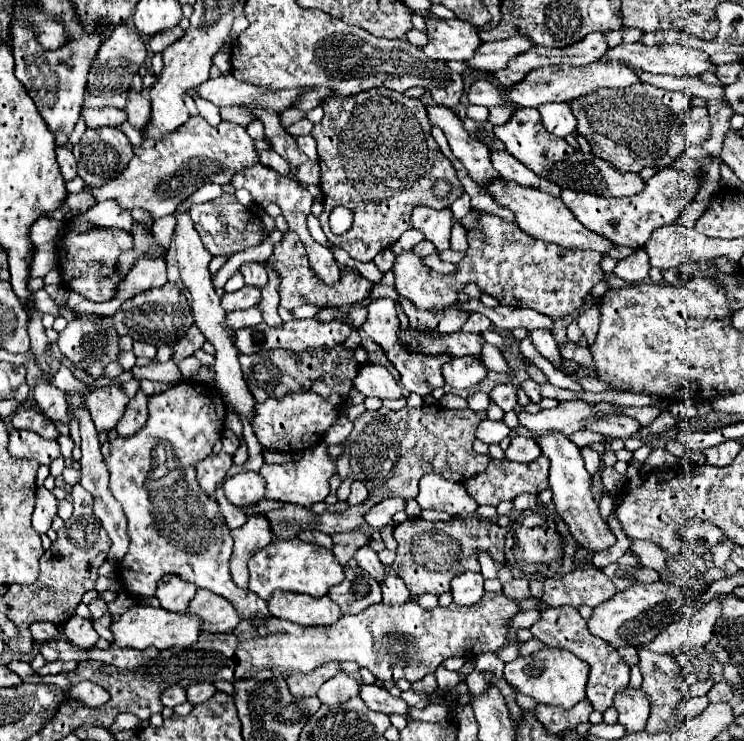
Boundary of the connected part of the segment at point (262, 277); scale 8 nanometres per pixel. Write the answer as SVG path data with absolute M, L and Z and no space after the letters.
M244 263L240 267L242 275L244 275L244 281L246 285L256 285L256 287L264 287L266 285L266 271L264 271L264 265L262 263Z

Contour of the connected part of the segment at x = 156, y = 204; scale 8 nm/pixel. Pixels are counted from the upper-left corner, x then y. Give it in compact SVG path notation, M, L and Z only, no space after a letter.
M198 115L190 117L176 131L166 133L160 141L144 139L140 147L134 147L132 161L118 177L102 187L84 187L84 191L88 191L96 203L112 199L126 211L140 207L158 219L174 213L178 203L198 191L204 183L230 183L240 167L252 163L258 163L258 153L242 125L222 121L218 127L210 127Z

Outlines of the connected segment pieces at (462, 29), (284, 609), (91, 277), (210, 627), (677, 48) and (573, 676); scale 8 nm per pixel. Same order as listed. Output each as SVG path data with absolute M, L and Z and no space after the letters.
M448 19L448 21L428 21L428 45L422 47L422 51L430 57L430 59L442 59L442 61L468 61L472 59L472 55L476 55L476 49L484 43L482 35L484 31L480 27L476 27L470 21L460 21L460 19Z
M276 591L268 599L268 611L276 619L286 619L296 625L332 625L336 623L342 613L338 605L330 597L310 597L300 593Z
M92 229L90 233L68 231L58 243L58 257L64 283L96 303L114 299L122 283L118 273L118 259L124 251L130 249L134 249L132 235L122 229Z
M198 589L196 597L190 601L186 613L200 615L202 623L204 623L204 631L208 631L208 633L234 631L238 627L238 623L242 621L240 613L228 599L216 595L208 589Z
M622 43L606 51L610 61L628 61L648 73L662 73L674 77L700 77L704 71L714 69L710 57L700 49L690 49L684 45L654 45L644 47L640 43Z
M540 649L532 655L518 657L510 663L506 663L504 679L510 687L518 689L520 693L536 699L538 703L556 705L556 707L572 707L578 701L586 699L586 681L588 681L590 665L582 659L578 659L574 653L564 649Z

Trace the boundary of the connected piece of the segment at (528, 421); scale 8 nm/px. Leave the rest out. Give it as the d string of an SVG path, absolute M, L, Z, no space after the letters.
M564 401L554 409L542 409L536 415L532 413L518 413L520 425L524 425L534 435L550 435L560 431L562 435L570 435L574 431L580 431L584 423L600 417L594 407L590 407L584 401Z

